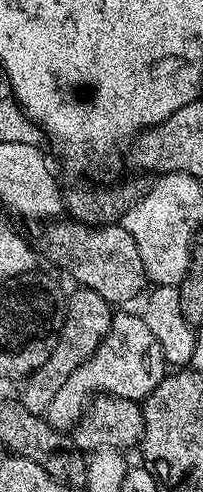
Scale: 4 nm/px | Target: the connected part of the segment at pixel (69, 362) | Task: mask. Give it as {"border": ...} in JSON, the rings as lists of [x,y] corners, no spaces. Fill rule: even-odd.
{"border":[[[81,286],[75,287],[73,290],[75,292],[69,293],[66,302],[66,323],[62,326],[62,333],[58,336],[52,354],[48,354],[44,366],[37,368],[31,376],[25,377],[24,383],[21,385],[23,388],[20,402],[29,412],[45,413],[52,398],[56,398],[56,393],[60,391],[60,386],[64,386],[64,382],[68,382],[72,370],[76,370],[82,364],[90,361],[92,354],[108,334],[110,324],[114,320],[112,305],[104,298],[100,298],[100,294],[96,294],[96,290]]]}

